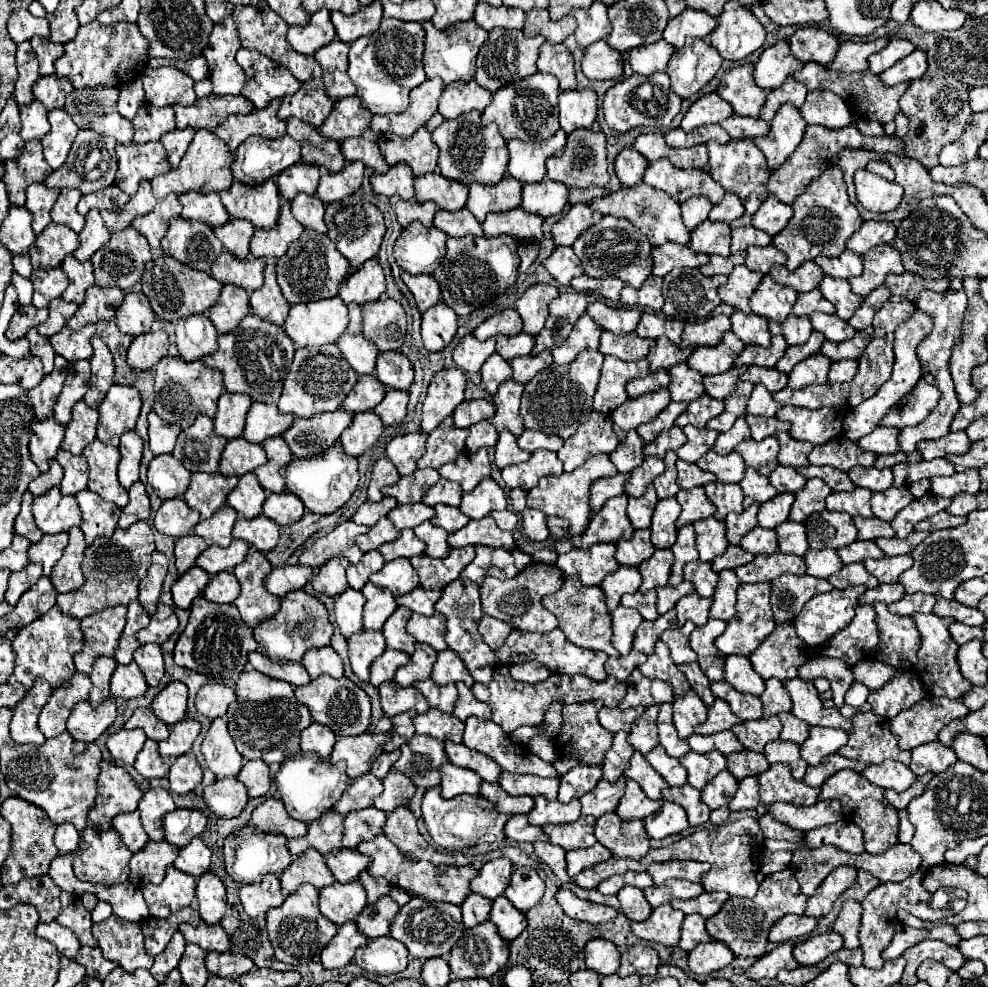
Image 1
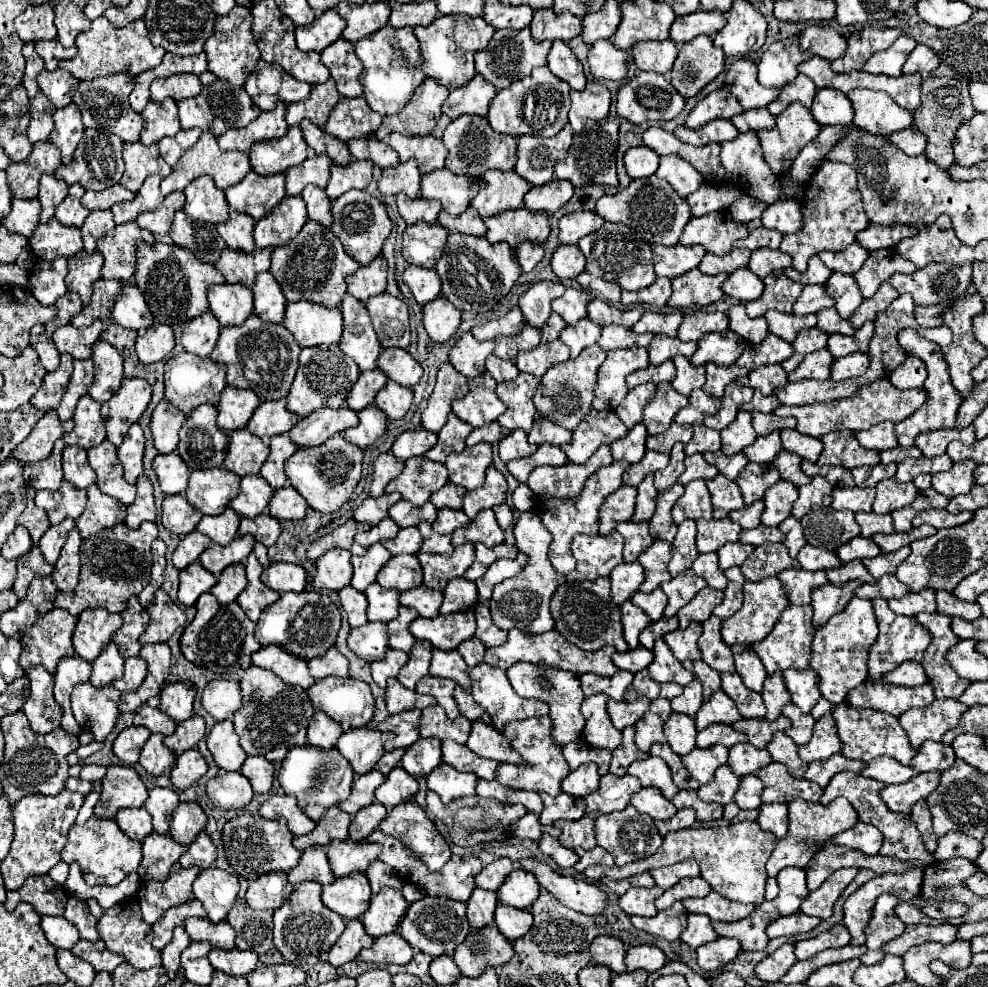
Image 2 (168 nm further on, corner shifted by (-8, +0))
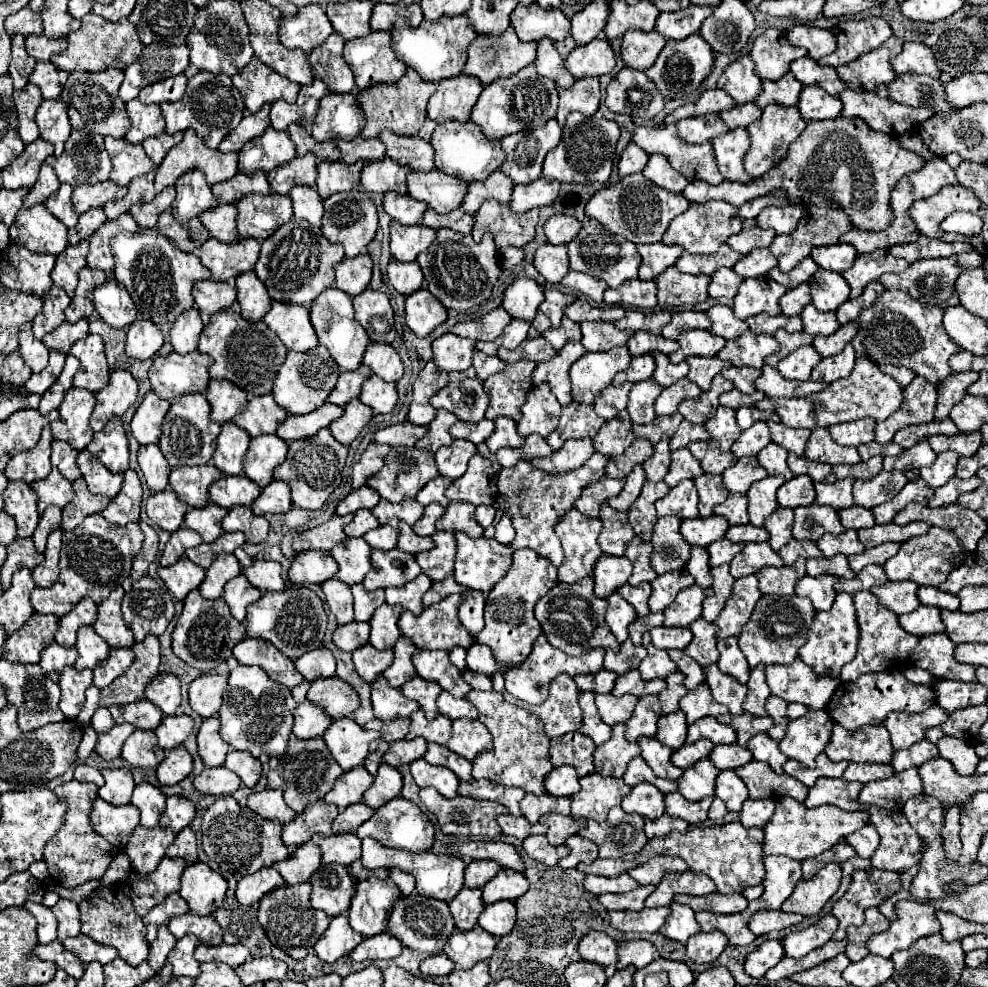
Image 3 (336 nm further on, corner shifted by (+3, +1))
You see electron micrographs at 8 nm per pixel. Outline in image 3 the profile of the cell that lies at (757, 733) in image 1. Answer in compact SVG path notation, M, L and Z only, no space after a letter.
M743 712L739 716L723 714L717 720L723 722L723 724L729 724L731 728L735 728L735 732L737 732L737 744L739 746L747 746L747 742L755 734L767 732L773 726L773 718L769 718L769 716L753 716L753 714L747 714L747 712Z

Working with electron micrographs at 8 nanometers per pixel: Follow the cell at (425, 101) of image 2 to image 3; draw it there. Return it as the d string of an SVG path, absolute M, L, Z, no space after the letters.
M411 68L403 74L401 80L393 84L375 84L365 90L355 90L355 100L359 108L365 112L365 128L361 130L363 138L375 138L381 134L381 130L389 128L395 134L417 134L423 126L423 120L427 118L427 102L433 96L435 84L423 82Z

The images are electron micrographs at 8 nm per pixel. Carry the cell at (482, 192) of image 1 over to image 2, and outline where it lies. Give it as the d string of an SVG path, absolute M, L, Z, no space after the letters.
M486 171L486 175L480 177L480 191L470 205L486 219L506 209L524 207L528 189L528 181L516 175L516 171Z

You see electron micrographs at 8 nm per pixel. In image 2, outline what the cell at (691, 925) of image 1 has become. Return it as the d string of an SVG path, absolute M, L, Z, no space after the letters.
M688 915L688 927L684 929L684 933L680 935L680 939L684 943L688 943L692 949L716 939L716 931L712 929L712 921L708 919L708 915Z

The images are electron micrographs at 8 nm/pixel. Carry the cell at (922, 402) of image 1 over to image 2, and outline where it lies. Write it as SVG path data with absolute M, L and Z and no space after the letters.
M880 379L876 383L870 383L868 387L864 387L864 391L860 391L860 395L852 397L852 399L838 399L838 401L830 401L830 403L812 403L812 405L802 405L802 407L778 407L776 415L778 417L794 417L798 421L798 431L810 437L820 439L822 435L830 433L830 431L862 431L862 429L870 429L878 423L884 421L894 421L900 423L904 419L908 419L908 415L916 413L922 405L926 405L928 401L928 393L926 389L912 389L912 391L896 391L888 379Z

